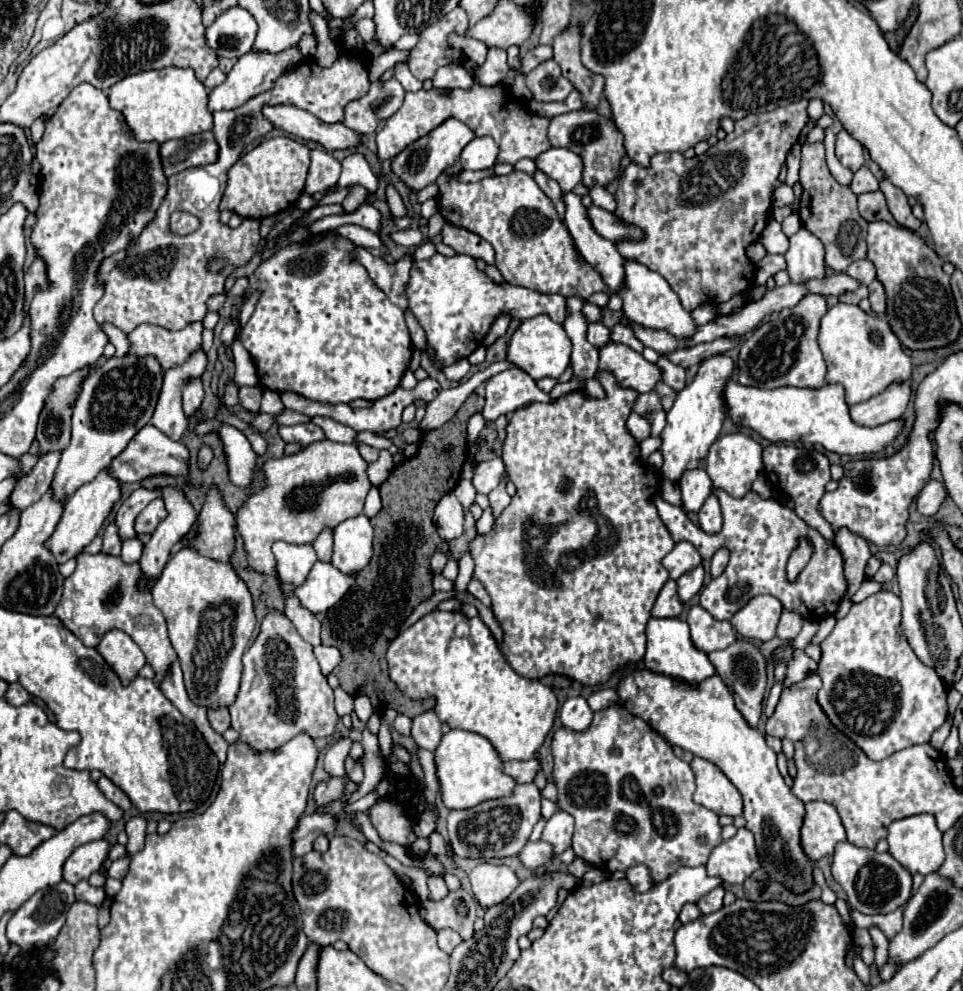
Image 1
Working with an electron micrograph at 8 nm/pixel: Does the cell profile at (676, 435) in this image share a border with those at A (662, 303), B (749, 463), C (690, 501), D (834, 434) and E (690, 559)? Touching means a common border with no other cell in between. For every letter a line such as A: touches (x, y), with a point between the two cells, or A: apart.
A: apart
B: touches (708, 449)
C: touches (688, 469)
D: touches (722, 397)
E: apart

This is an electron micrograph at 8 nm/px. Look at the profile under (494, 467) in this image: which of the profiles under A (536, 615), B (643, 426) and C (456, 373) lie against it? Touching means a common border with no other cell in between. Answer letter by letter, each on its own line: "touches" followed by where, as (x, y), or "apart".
A: touches (504, 464)
B: apart
C: apart

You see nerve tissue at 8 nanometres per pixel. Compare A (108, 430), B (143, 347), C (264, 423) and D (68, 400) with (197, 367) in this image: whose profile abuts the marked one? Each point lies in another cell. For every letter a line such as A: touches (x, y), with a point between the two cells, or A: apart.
A: touches (157, 397)
B: touches (182, 363)
C: apart
D: apart

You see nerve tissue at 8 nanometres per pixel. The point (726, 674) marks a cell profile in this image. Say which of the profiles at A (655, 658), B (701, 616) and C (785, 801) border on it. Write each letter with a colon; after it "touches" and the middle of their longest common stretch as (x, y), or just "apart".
A: touches (711, 663)
B: touches (724, 648)
C: touches (733, 701)

